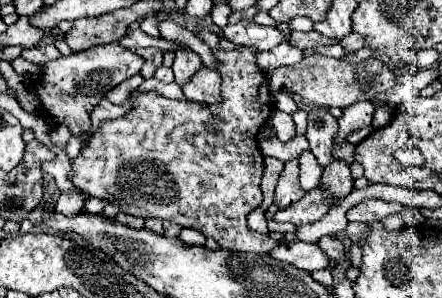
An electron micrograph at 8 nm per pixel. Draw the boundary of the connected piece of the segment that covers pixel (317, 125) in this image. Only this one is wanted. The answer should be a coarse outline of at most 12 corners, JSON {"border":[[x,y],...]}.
{"border":[[327,110],[309,112],[307,140],[319,166],[327,166],[337,120]]}

